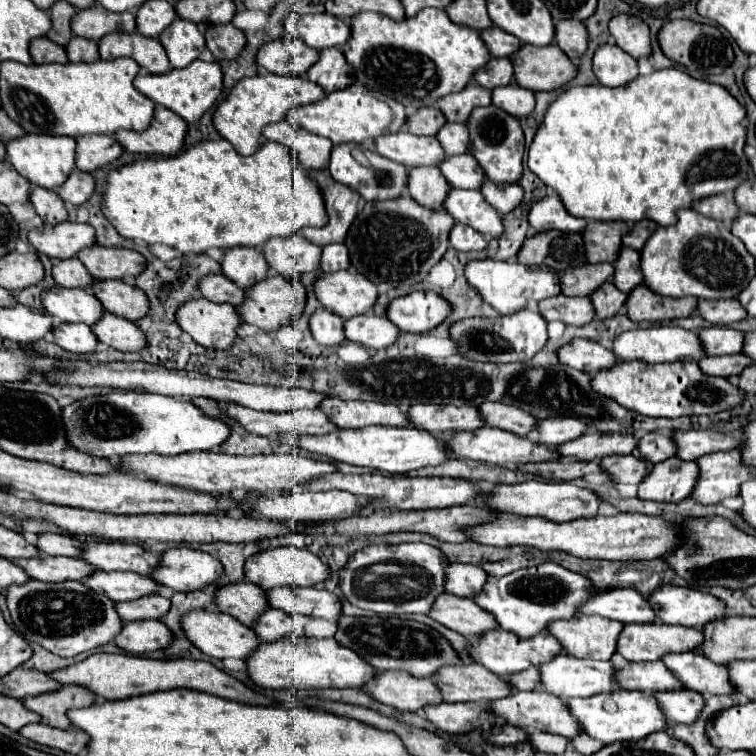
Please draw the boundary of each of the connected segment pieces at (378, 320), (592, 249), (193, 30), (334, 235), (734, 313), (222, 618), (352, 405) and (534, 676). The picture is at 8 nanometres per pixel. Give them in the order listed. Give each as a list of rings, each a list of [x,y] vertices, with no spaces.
[[[374,313],[346,321],[346,339],[376,351],[398,343],[400,333],[402,331],[392,321],[388,321],[388,317],[378,317]]]
[[[590,221],[584,231],[590,263],[614,263],[622,249],[622,237],[628,233],[630,225],[620,225],[620,221],[606,221],[606,225],[602,225],[602,221]]]
[[[174,21],[166,33],[162,33],[160,43],[164,45],[172,67],[188,67],[206,49],[206,41],[196,23]]]
[[[308,171],[308,175],[318,183],[318,187],[324,195],[330,221],[326,227],[320,227],[320,229],[314,229],[314,227],[302,229],[302,235],[320,247],[330,245],[330,243],[344,243],[348,229],[350,229],[354,217],[358,215],[358,207],[360,207],[358,193],[354,193],[346,185],[340,185],[334,179],[326,177],[324,171],[322,173]]]
[[[738,299],[700,301],[698,313],[712,325],[732,325],[732,323],[740,323],[748,317],[746,309],[742,309]]]
[[[194,611],[184,617],[184,631],[190,635],[192,643],[206,655],[216,657],[216,659],[248,659],[260,645],[262,641],[258,639],[256,631],[242,625],[236,617],[230,617],[228,613],[212,613],[212,611]]]
[[[326,397],[324,401],[320,401],[318,409],[340,429],[362,429],[370,425],[408,425],[406,413],[402,413],[396,405],[386,403],[342,401],[336,397]]]
[[[530,667],[530,669],[522,671],[522,673],[514,673],[514,677],[510,677],[508,681],[512,683],[512,687],[514,687],[516,691],[534,691],[534,689],[538,689],[540,683],[542,683],[538,667]]]

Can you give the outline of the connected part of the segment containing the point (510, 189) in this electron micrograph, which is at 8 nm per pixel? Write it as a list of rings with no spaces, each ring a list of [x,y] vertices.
[[[486,181],[482,185],[482,195],[500,215],[506,215],[522,203],[524,189],[520,185],[494,185],[492,181]]]

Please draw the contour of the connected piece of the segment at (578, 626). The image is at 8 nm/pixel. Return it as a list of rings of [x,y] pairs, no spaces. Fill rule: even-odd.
[[[578,615],[574,621],[554,621],[548,633],[552,633],[566,653],[578,659],[610,661],[616,653],[618,637],[624,625],[620,621],[602,619],[598,615]]]

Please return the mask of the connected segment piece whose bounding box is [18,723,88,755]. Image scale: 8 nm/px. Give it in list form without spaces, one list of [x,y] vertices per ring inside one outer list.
[[[30,723],[26,727],[22,727],[18,731],[22,737],[38,743],[38,745],[46,745],[52,749],[60,749],[72,755],[82,755],[82,751],[86,749],[86,733],[82,731],[62,731],[56,727],[48,727],[44,723]]]

